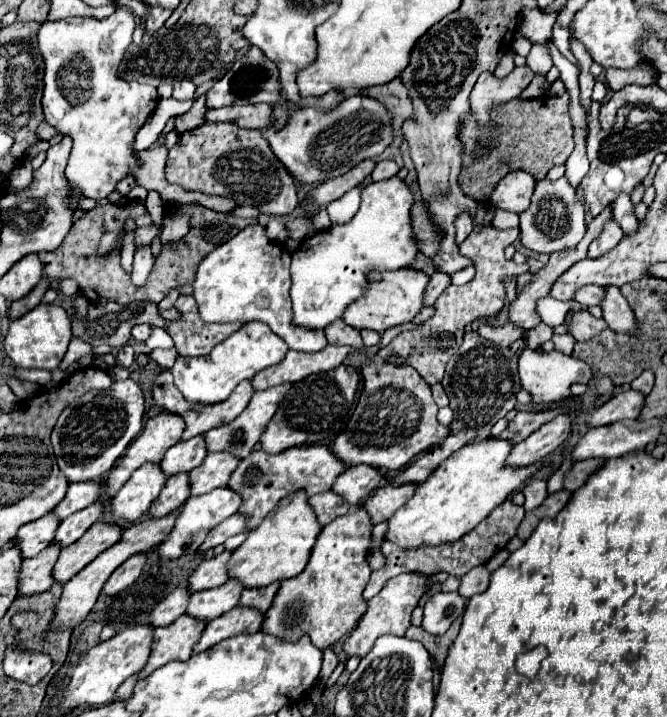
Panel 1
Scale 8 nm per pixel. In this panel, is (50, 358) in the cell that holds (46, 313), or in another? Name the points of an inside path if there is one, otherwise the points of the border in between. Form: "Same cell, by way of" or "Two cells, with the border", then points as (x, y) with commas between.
Same cell, by way of (48, 353)

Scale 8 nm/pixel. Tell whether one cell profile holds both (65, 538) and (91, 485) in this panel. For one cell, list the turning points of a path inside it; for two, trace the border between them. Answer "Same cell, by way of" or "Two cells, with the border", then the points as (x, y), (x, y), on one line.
Two cells, with the border (61, 521), (104, 498)

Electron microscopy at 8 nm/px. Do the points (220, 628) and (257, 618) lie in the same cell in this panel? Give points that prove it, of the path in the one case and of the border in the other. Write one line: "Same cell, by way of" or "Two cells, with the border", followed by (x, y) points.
Same cell, by way of (236, 626), (241, 621)

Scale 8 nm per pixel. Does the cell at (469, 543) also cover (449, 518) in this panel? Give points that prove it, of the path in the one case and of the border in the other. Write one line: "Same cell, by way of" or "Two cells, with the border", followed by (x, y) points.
Two cells, with the border (404, 548), (417, 548), (421, 545), (438, 546), (438, 544), (452, 543), (459, 540), (464, 534), (474, 530), (494, 508), (497, 508), (505, 501)

